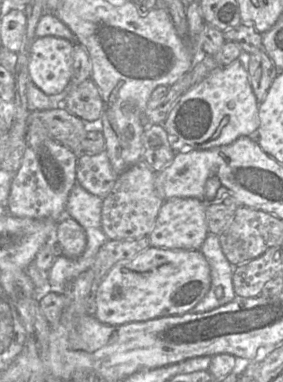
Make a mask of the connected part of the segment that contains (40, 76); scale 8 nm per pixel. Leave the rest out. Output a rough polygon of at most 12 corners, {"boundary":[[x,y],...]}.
{"boundary":[[36,38],[31,81],[48,96],[64,96],[73,66],[66,39]]}

